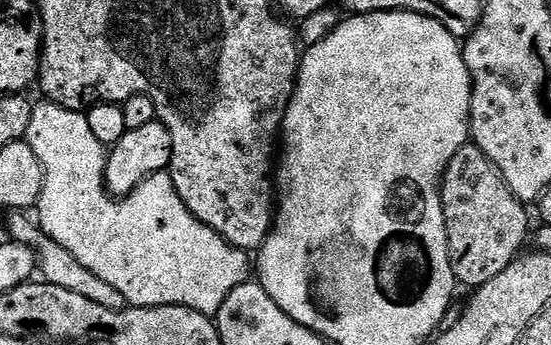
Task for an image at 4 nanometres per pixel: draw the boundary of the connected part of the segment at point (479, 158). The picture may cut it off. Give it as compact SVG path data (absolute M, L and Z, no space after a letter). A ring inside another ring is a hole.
M473 144L462 146L449 160L441 187L443 215L447 229L449 260L456 283L470 288L489 284L519 257L527 242L528 207L519 201L499 175L499 170ZM523 246L523 247L522 247Z

